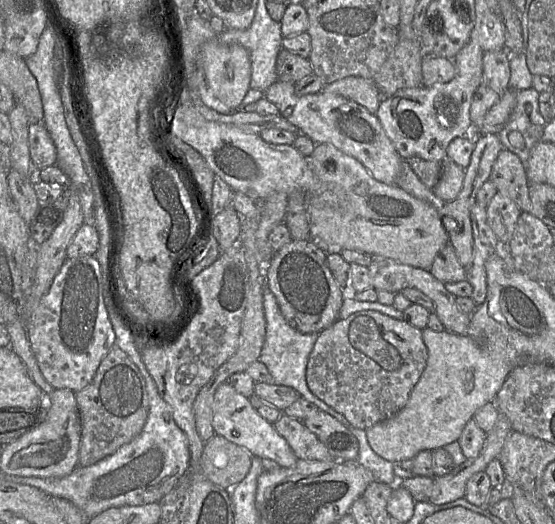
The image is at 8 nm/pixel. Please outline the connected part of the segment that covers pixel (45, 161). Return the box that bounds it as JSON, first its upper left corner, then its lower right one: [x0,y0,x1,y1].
[28,122,56,170]

